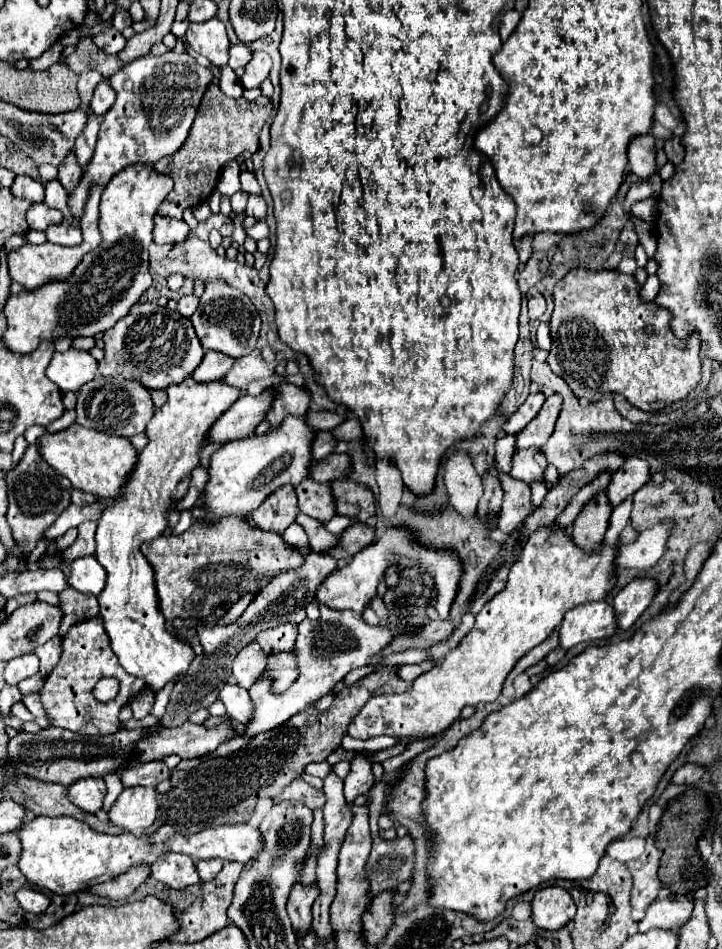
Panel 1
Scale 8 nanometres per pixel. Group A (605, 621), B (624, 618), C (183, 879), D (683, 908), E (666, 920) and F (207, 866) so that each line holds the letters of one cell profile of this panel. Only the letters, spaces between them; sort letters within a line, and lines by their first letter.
A
B
C
D E
F

